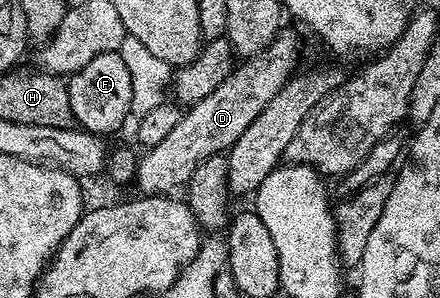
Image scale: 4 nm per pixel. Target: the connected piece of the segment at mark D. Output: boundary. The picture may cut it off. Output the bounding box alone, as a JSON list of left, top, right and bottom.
[134,30,299,196]

